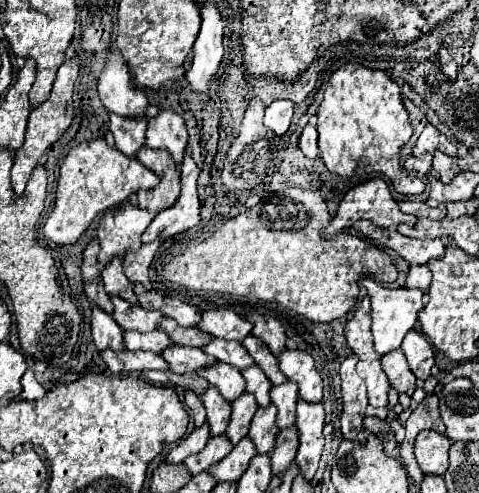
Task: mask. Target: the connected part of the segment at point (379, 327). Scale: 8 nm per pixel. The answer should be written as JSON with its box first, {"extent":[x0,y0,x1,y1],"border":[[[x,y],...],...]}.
{"extent":[362,279,424,355],"border":[[[364,279],[362,285],[368,289],[368,295],[370,295],[370,301],[372,301],[374,349],[380,355],[386,355],[386,353],[398,349],[400,343],[402,343],[402,339],[404,339],[404,335],[416,325],[416,317],[418,317],[418,311],[422,309],[422,295],[424,293],[418,291],[418,289],[406,289],[406,287],[388,289],[388,287],[378,285],[372,279]]]}

